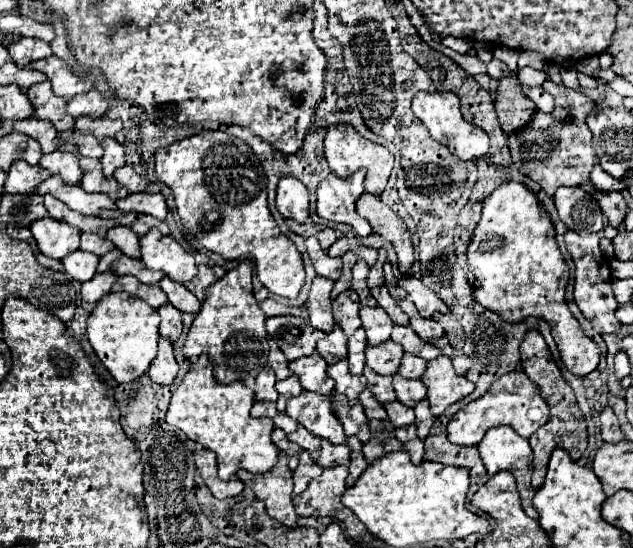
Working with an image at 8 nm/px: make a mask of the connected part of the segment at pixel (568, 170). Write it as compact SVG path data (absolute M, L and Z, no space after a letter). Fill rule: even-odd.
M550 79L544 81L542 87L554 97L554 111L544 113L536 109L528 125L508 135L508 149L518 171L536 181L552 197L560 185L582 185L588 181L590 171L598 161L590 141L592 133L586 125L586 119L596 113L596 103L574 89L552 83Z

